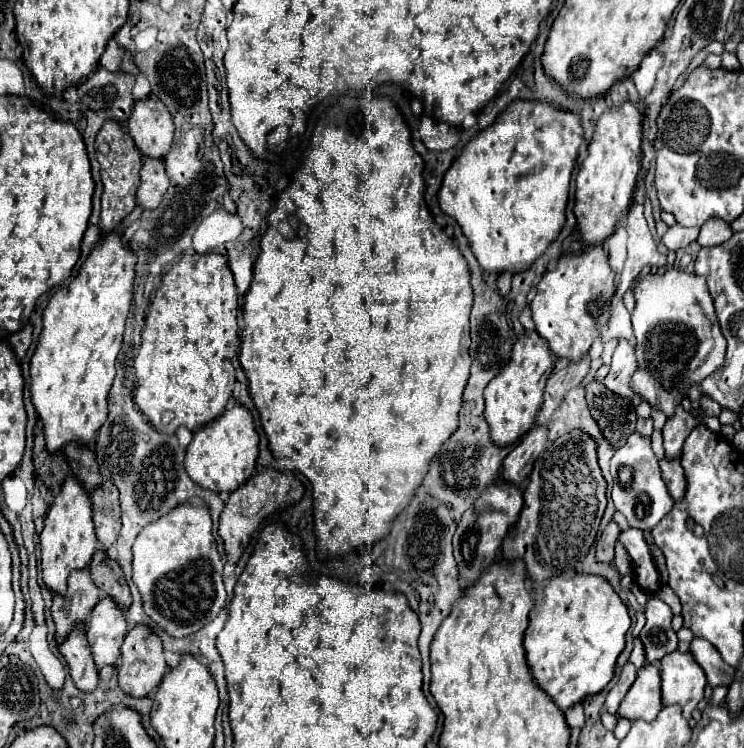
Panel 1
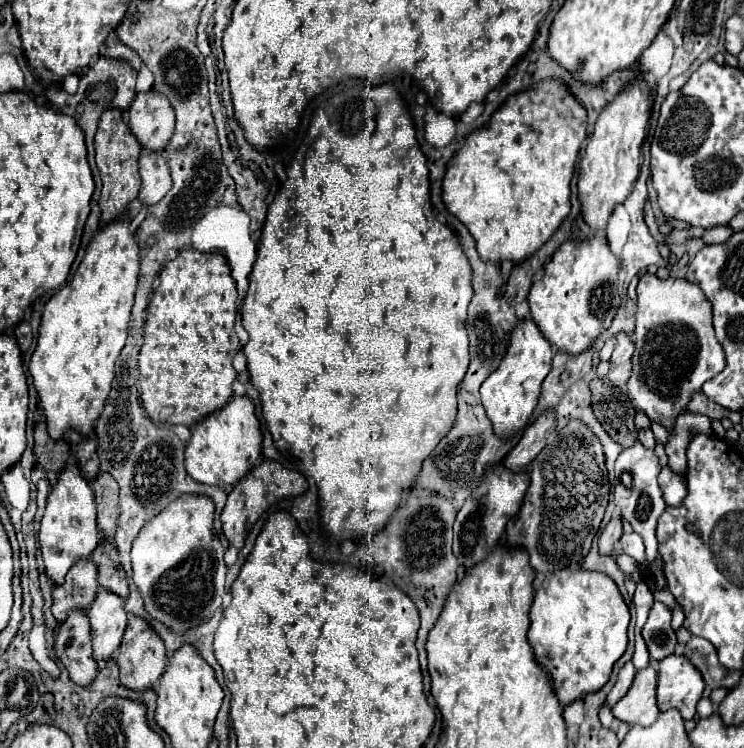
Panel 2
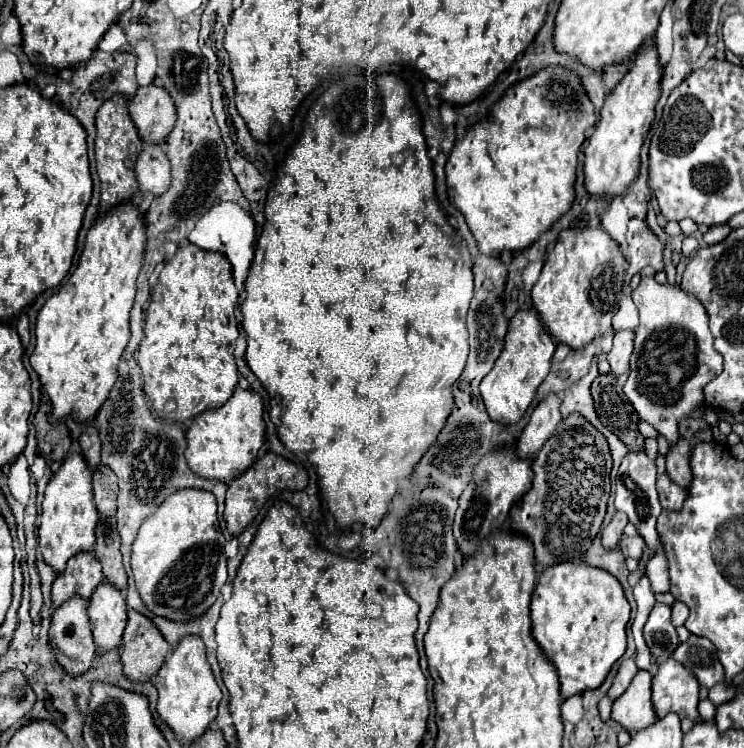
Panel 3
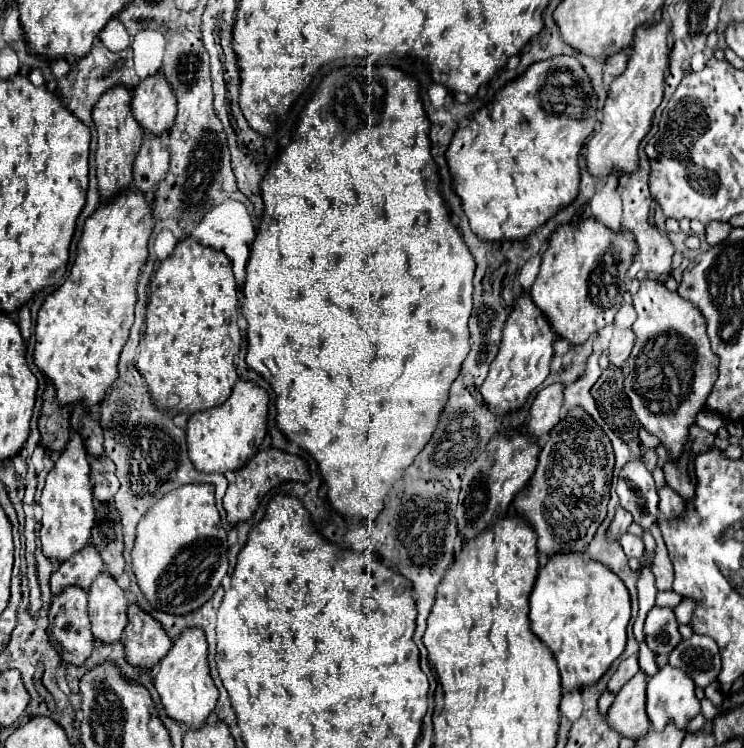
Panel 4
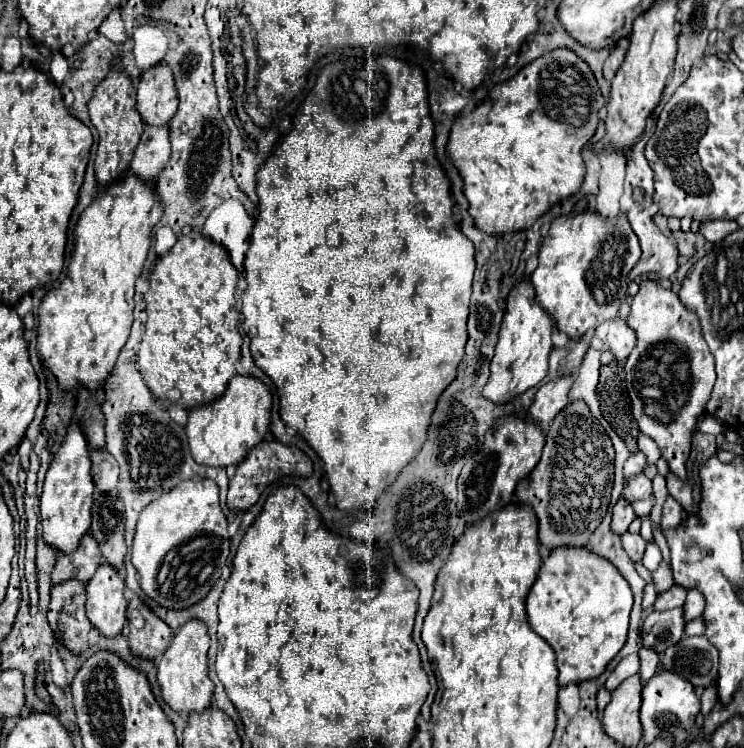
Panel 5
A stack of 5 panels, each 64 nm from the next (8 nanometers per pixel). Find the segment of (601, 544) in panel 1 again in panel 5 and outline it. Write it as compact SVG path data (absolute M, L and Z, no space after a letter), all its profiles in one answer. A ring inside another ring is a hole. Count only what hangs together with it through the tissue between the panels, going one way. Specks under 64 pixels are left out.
M620 498L612 508L612 528L616 534L622 534L628 530L630 522L636 518L634 508L630 508L630 502L626 498Z

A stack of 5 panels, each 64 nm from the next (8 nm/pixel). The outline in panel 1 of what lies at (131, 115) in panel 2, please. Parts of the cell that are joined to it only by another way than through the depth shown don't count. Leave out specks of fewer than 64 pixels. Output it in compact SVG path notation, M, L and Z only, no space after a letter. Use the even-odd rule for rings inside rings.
M148 96L134 102L128 132L144 156L162 158L172 144L174 120L162 100Z

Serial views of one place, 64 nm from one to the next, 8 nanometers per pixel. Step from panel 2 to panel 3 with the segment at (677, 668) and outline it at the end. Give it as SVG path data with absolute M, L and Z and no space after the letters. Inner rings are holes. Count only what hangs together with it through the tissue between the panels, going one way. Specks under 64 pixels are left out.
M668 658L658 666L652 678L652 706L656 718L662 720L670 712L678 714L682 720L698 718L698 688L694 674Z

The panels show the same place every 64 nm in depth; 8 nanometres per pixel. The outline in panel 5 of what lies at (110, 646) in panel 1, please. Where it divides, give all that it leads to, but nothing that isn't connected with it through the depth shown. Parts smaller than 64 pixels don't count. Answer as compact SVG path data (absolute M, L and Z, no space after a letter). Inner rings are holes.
M102 564L86 584L86 612L90 622L108 638L124 630L126 606L124 580L110 564Z

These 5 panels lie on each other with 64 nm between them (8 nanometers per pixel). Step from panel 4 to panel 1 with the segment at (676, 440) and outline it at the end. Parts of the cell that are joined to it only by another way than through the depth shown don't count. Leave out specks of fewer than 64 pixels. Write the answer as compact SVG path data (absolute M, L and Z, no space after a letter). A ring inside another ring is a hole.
M668 268L666 274L662 276L648 274L638 282L634 296L636 296L636 308L632 312L632 324L636 336L638 370L634 372L630 386L640 400L646 400L652 406L654 412L660 410L666 414L666 418L670 418L676 406L680 406L680 402L686 398L690 386L700 384L706 376L710 376L714 370L722 366L726 356L726 340L714 316L714 304L708 294L706 282L700 276L674 268Z

